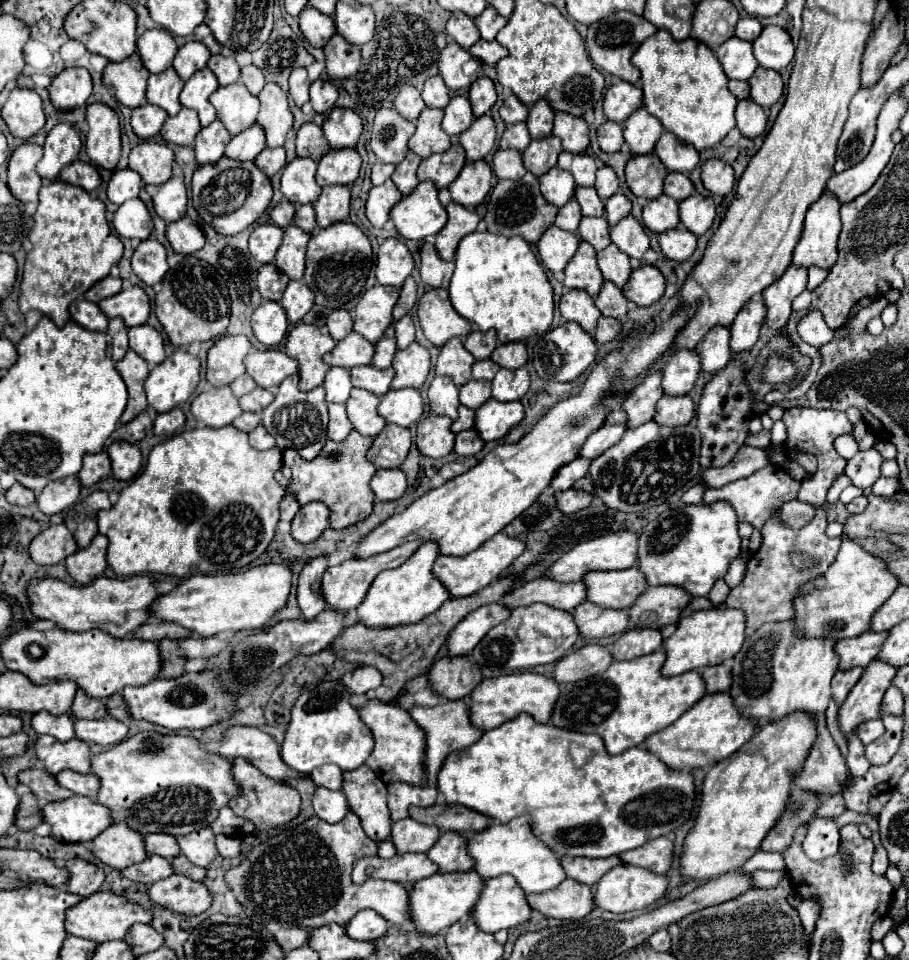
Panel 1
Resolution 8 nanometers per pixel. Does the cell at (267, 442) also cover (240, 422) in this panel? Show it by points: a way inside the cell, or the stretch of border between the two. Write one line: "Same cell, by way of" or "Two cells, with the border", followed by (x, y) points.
Two cells, with the border (248, 433), (252, 432), (252, 430), (255, 430), (261, 423)

